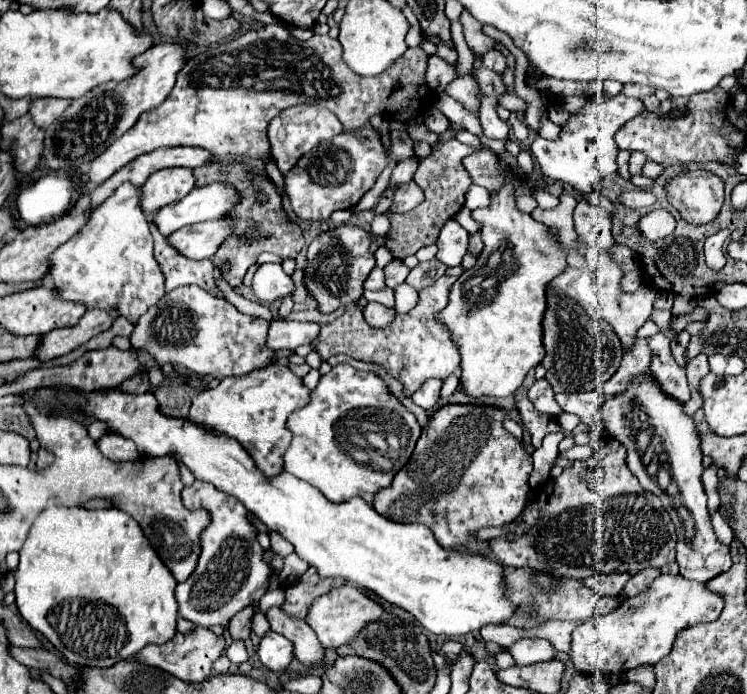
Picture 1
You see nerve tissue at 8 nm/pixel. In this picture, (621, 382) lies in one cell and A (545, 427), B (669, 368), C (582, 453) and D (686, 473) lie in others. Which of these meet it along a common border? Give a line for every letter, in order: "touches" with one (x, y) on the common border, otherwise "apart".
A: apart
B: touches (651, 354)
C: apart
D: touches (633, 382)

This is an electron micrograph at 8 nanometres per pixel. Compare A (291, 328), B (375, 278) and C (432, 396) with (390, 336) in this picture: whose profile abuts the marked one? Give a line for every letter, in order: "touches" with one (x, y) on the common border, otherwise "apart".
A: touches (318, 336)
B: apart
C: touches (424, 382)

